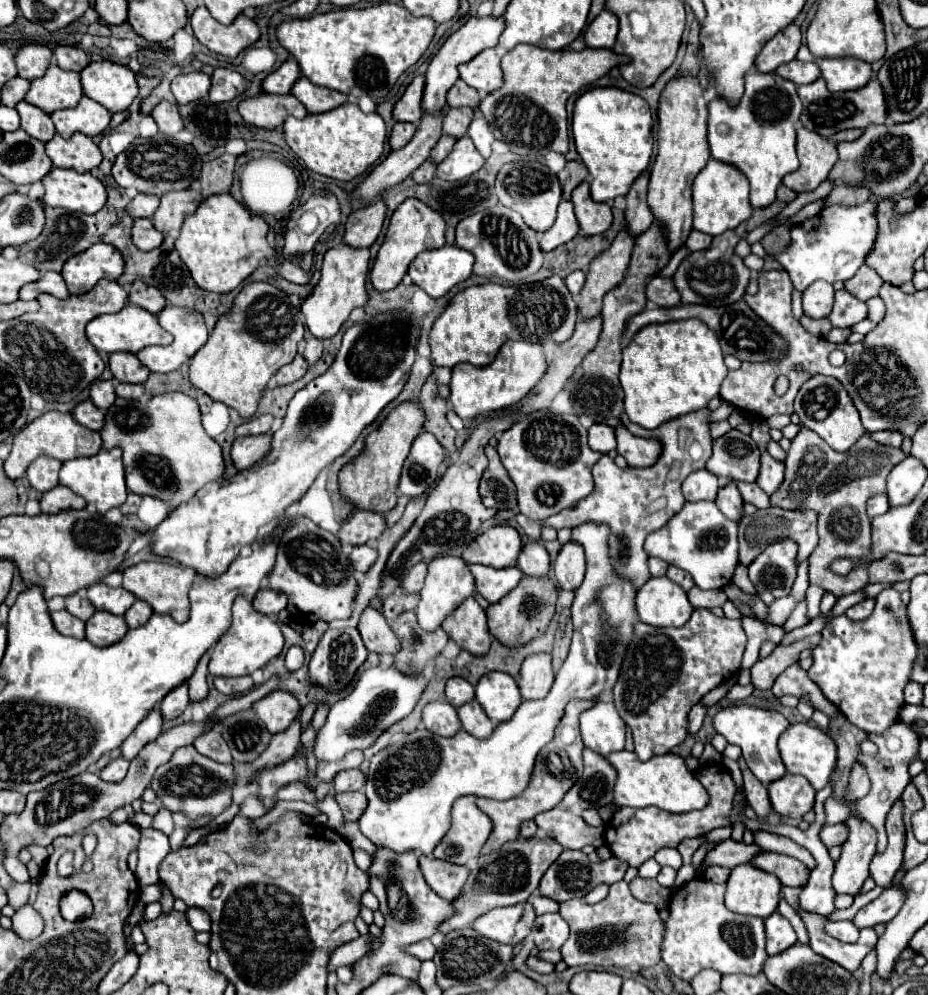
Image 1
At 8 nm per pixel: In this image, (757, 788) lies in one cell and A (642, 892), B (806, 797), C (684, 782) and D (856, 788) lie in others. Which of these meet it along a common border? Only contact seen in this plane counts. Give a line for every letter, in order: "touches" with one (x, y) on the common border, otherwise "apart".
A: apart
B: touches (769, 798)
C: apart
D: apart

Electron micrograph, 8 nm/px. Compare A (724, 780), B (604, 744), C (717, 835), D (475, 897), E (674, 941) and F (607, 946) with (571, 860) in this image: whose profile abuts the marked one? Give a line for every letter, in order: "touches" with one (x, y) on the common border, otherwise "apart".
A: touches (620, 860)
B: apart
C: apart
D: touches (546, 870)
E: apart
F: touches (573, 898)

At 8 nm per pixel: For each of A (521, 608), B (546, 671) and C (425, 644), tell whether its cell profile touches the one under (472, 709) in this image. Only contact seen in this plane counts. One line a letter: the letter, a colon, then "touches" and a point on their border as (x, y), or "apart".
A: apart
B: apart
C: apart

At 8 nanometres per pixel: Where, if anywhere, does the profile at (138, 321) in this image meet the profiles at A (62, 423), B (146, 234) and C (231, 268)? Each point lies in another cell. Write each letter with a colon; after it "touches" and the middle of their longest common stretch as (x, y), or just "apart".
A: apart
B: apart
C: apart

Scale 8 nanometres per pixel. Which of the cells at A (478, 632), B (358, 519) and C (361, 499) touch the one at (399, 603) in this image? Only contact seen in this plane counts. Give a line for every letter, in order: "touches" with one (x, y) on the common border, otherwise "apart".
A: apart
B: apart
C: apart

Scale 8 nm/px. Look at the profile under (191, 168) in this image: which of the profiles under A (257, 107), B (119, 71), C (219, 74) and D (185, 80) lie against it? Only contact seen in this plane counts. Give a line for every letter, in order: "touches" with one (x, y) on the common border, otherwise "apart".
A: apart
B: apart
C: apart
D: apart

